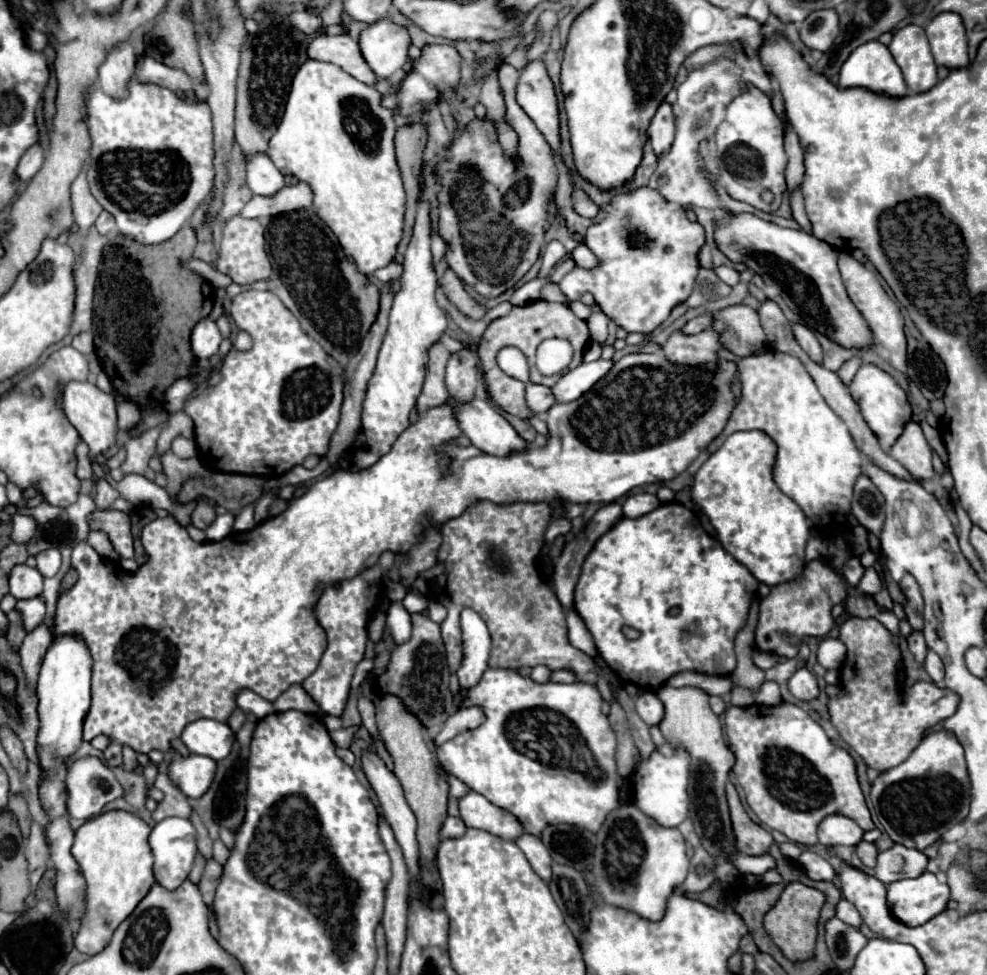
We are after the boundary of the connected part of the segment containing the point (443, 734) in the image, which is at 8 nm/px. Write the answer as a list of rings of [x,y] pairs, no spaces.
[[[468,707],[468,709],[460,709],[454,715],[450,715],[444,723],[444,727],[440,729],[440,733],[434,737],[434,745],[440,747],[442,743],[446,743],[448,739],[468,731],[468,729],[476,729],[480,723],[484,721],[482,709],[480,707]]]

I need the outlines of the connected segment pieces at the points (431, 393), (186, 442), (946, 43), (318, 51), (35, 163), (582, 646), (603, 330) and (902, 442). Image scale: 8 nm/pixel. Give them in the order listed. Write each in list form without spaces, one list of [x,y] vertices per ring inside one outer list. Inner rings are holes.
[[[438,345],[430,347],[430,361],[428,361],[428,371],[426,371],[426,381],[422,387],[422,393],[410,413],[410,423],[418,421],[418,415],[436,407],[444,405],[448,391],[444,385],[444,369],[448,361],[448,349],[438,349]]]
[[[176,437],[172,441],[172,453],[180,459],[190,459],[190,457],[196,457],[198,449],[196,449],[196,443],[194,439],[186,439],[186,437]]]
[[[940,13],[926,27],[926,35],[936,65],[944,65],[948,69],[962,69],[970,65],[966,31],[960,15]]]
[[[346,33],[316,37],[308,45],[308,57],[316,61],[334,63],[342,67],[348,75],[352,75],[354,79],[366,85],[376,83],[374,73],[370,71],[370,67],[366,67],[366,61],[362,59],[362,53],[358,51],[358,43]]]
[[[36,143],[36,145],[32,145],[32,147],[24,153],[24,157],[20,159],[20,163],[18,163],[18,167],[16,167],[16,179],[18,179],[18,183],[30,181],[30,179],[40,171],[42,161],[44,161],[44,151],[42,151],[42,147]]]
[[[570,611],[566,615],[568,619],[568,639],[570,639],[570,645],[584,651],[586,655],[590,657],[596,657],[598,651],[594,647],[594,641],[592,641],[592,635],[588,633],[586,625],[582,623],[582,619],[578,619],[578,613],[576,611]]]
[[[594,312],[587,319],[591,340],[603,343],[608,337],[609,319],[603,312]]]
[[[908,421],[904,433],[892,447],[890,453],[900,465],[904,465],[910,475],[918,481],[926,481],[934,477],[932,469],[932,449],[924,439],[924,433],[916,421]]]

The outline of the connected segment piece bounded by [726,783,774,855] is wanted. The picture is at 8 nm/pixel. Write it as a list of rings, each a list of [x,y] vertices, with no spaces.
[[[732,783],[726,785],[726,797],[728,797],[728,807],[730,807],[736,849],[744,855],[764,855],[770,843],[774,843],[772,835],[748,817],[748,813],[744,811],[740,803],[736,787]]]

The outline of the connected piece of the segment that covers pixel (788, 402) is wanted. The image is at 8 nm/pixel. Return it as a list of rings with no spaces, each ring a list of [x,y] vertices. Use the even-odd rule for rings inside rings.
[[[768,347],[764,353],[738,361],[738,381],[742,395],[724,433],[758,429],[776,443],[774,481],[782,493],[800,505],[812,523],[826,523],[832,515],[848,515],[852,487],[862,473],[862,453],[846,423],[820,395],[802,361]]]

